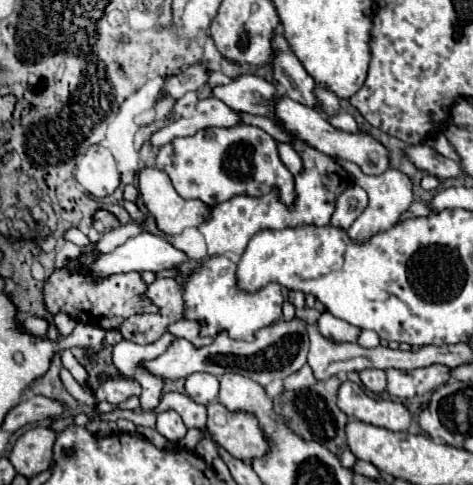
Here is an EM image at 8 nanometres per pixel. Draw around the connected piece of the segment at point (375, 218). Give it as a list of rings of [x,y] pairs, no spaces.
[[[332,157],[332,161],[338,163],[340,167],[344,167],[344,169],[356,179],[356,185],[360,185],[360,187],[368,193],[368,197],[370,197],[370,203],[368,203],[368,207],[364,209],[364,213],[362,213],[362,215],[348,227],[348,231],[346,231],[348,237],[350,237],[350,241],[354,241],[354,243],[364,243],[364,241],[368,241],[372,235],[390,229],[390,227],[400,219],[400,215],[410,207],[410,203],[412,203],[412,183],[410,183],[410,179],[408,179],[404,173],[400,173],[400,171],[396,171],[396,169],[388,169],[388,171],[384,171],[384,173],[380,173],[380,175],[368,177],[368,175],[364,175],[364,173],[360,171],[360,167],[358,167],[356,163],[344,161],[344,159],[340,159],[340,157]]]

